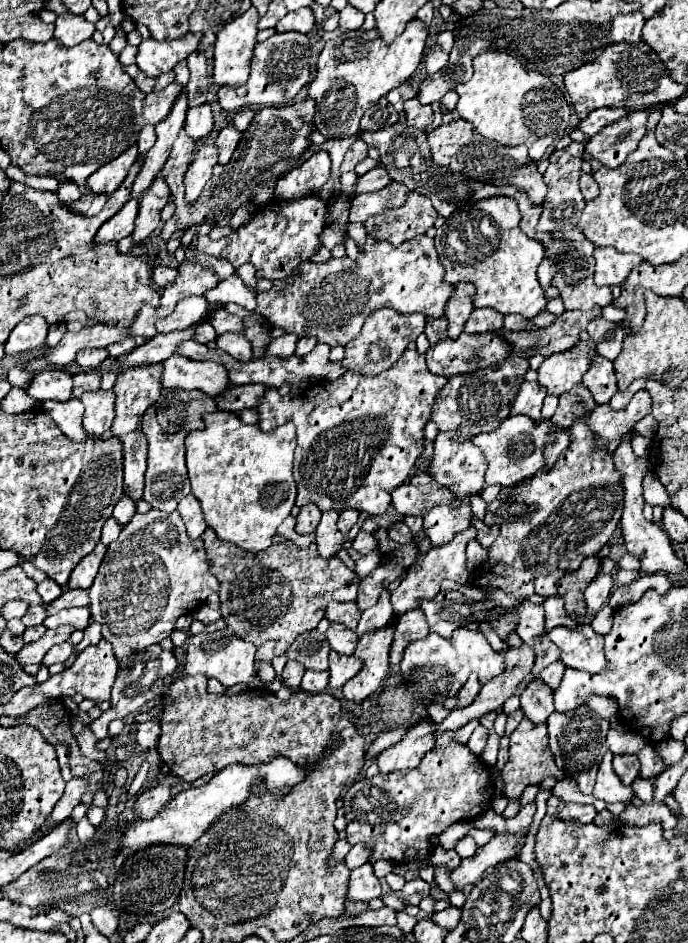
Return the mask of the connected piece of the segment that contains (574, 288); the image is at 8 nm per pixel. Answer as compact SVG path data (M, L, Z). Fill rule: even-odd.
M532 230L530 238L536 238L538 242L542 242L546 246L546 250L550 250L550 258L554 258L554 262L558 264L558 272L552 280L552 284L560 290L560 298L564 300L564 308L566 310L592 310L594 306L608 306L614 298L610 288L598 288L592 280L594 276L594 244L590 240L582 240L582 242L556 242L552 238L552 234L542 234Z

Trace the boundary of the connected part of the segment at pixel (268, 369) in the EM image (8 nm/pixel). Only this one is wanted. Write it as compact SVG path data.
M184 342L180 348L178 348L178 354L184 354L186 358L190 360L212 360L212 362L218 362L226 368L228 372L228 380L230 384L250 384L250 382L260 382L264 386L274 386L274 388L280 388L284 382L290 382L290 384L298 384L300 380L304 378L318 378L318 380L336 380L340 374L344 374L344 366L342 362L330 362L328 360L328 354L330 354L330 346L328 344L318 344L310 354L306 356L288 356L288 358L278 358L278 356L264 356L264 358L258 358L258 360L248 360L248 362L236 362L232 356L224 354L224 350L210 350L206 344L200 344L200 342Z

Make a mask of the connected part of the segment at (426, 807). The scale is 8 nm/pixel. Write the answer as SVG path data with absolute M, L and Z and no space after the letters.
M442 732L436 740L436 748L424 756L420 768L356 780L342 800L344 816L348 818L346 840L352 846L372 840L370 862L382 858L396 864L406 858L408 862L426 862L432 854L432 836L442 834L454 822L472 820L492 806L494 780L490 766L474 756L468 746L458 744L454 732Z

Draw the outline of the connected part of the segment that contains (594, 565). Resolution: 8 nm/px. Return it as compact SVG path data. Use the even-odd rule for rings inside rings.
M588 556L588 558L584 558L582 566L576 572L566 572L560 578L558 596L562 596L566 600L566 612L568 614L576 614L576 616L586 614L584 590L596 578L598 566L600 566L600 558L598 556Z

